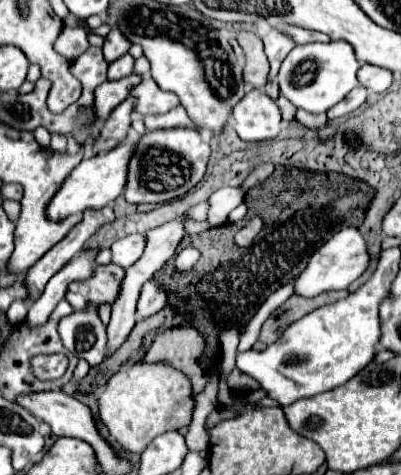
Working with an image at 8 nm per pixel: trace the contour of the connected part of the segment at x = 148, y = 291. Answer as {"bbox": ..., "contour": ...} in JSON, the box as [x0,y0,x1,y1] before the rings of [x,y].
{"bbox":[137,279,167,319],"contour":[[[153,279],[147,281],[143,285],[143,289],[141,289],[141,297],[139,297],[139,303],[137,303],[137,315],[139,315],[139,319],[155,315],[165,305],[167,305],[167,291],[161,289]]]}

